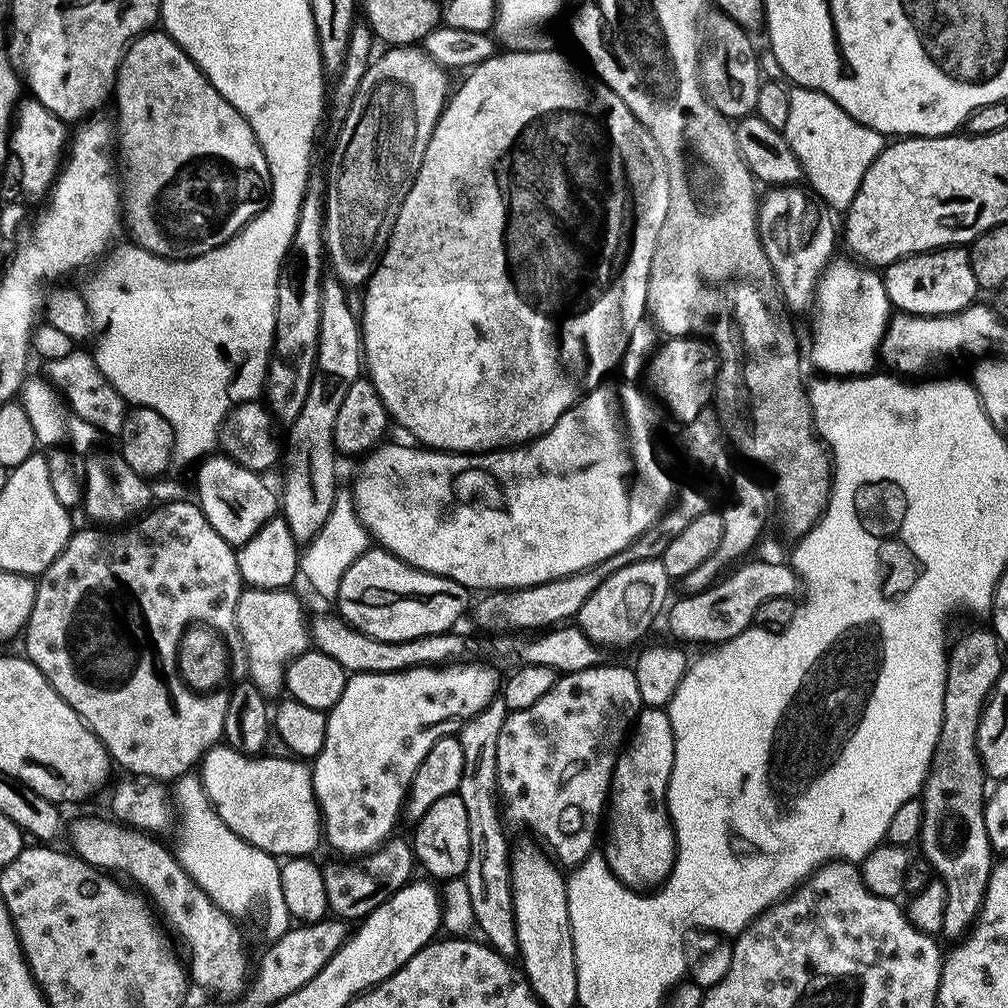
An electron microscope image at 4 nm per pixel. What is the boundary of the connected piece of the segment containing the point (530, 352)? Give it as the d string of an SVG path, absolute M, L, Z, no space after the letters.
M504 50L495 54L481 64L473 67L467 73L468 76L460 84L460 89L449 95L448 102L444 106L444 113L438 118L434 126L434 134L426 146L426 154L422 158L422 166L410 186L410 194L402 202L402 206L396 215L396 221L392 224L392 231L388 234L388 241L382 249L382 255L378 263L373 267L371 275L363 285L364 309L359 309L358 325L360 339L362 341L362 364L366 369L367 379L372 381L374 390L378 392L378 398L386 406L389 417L396 420L413 436L411 439L417 445L425 448L434 448L446 452L494 452L497 448L510 448L518 444L526 444L530 440L537 440L566 410L570 410L588 392L593 392L601 384L609 379L611 372L615 373L620 366L622 354L626 354L626 342L630 342L630 333L638 322L646 319L648 312L648 279L650 278L650 266L654 262L654 250L658 246L658 234L662 234L662 226L666 222L666 214L670 210L670 182L666 174L666 162L646 126L630 114L626 102L618 98L609 88L596 86L596 89L588 88L584 80L574 69L568 65L564 56L556 52L544 52L545 50Z

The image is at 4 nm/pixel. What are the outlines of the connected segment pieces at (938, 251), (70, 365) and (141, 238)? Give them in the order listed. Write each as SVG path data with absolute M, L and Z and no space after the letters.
M964 246L936 248L932 252L919 252L913 256L907 256L889 264L883 269L882 276L888 286L889 296L896 300L897 306L903 309L903 313L914 316L949 316L977 303L979 296L976 295L982 292L982 285L976 277L969 249Z
M77 350L66 358L51 360L45 366L47 379L87 425L95 429L98 427L110 434L121 431L122 434L125 431L130 418L130 410L128 412L126 408L127 397L112 384L94 354Z
M149 30L142 33L137 40L132 41L128 48L128 53L124 55L123 62L120 63L120 75L116 77L116 86L114 89L114 98L120 102L120 116L122 126L119 125L124 142L124 160L128 166L128 182L130 184L130 196L126 198L126 222L132 226L132 232L136 235L135 243L139 247L156 252L160 256L171 256L174 260L189 260L195 256L201 256L220 248L233 240L244 227L253 220L264 208L264 205L270 195L270 170L266 162L266 154L246 118L218 90L214 90L212 83L202 74L200 67L195 64L187 54L168 37L168 33L163 30Z

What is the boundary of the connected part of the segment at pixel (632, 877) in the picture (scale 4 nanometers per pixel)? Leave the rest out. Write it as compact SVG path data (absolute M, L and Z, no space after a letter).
M646 706L641 709L620 756L616 759L612 785L608 791L606 831L602 836L602 860L618 880L633 890L652 890L663 884L668 873L672 871L672 862L676 856L676 831L672 829L672 818L668 814L668 783L674 766L671 718L664 708Z

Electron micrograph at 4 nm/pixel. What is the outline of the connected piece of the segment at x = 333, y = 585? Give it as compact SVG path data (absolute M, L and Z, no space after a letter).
M348 490L337 491L332 509L326 514L322 526L312 535L312 539L303 545L300 552L299 575L328 602L335 601L342 574L362 553L368 551L370 537L364 523L358 518L356 507L352 504L352 493Z

